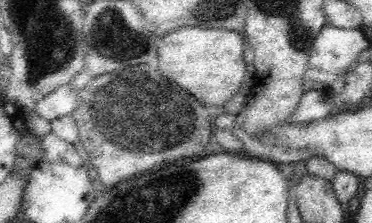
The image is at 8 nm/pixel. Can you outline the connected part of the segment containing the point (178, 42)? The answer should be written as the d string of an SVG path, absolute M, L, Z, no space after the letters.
M184 26L164 36L164 46L158 48L158 70L206 106L222 106L244 85L245 66L242 54L246 42L242 32Z

